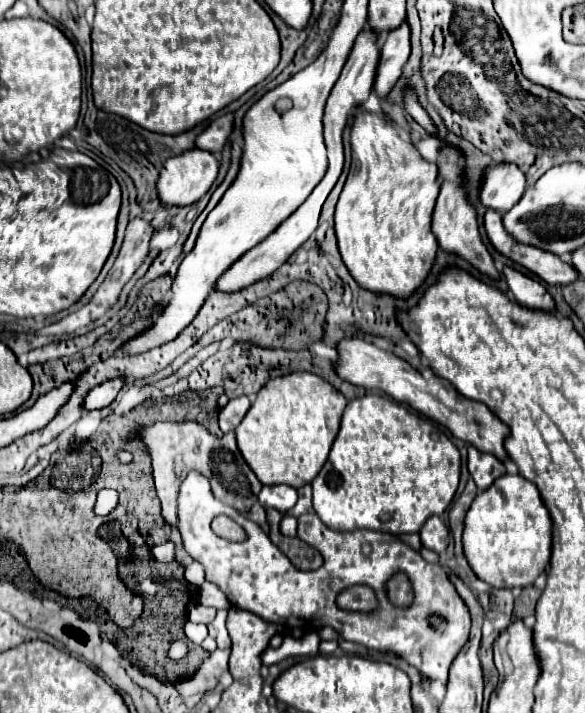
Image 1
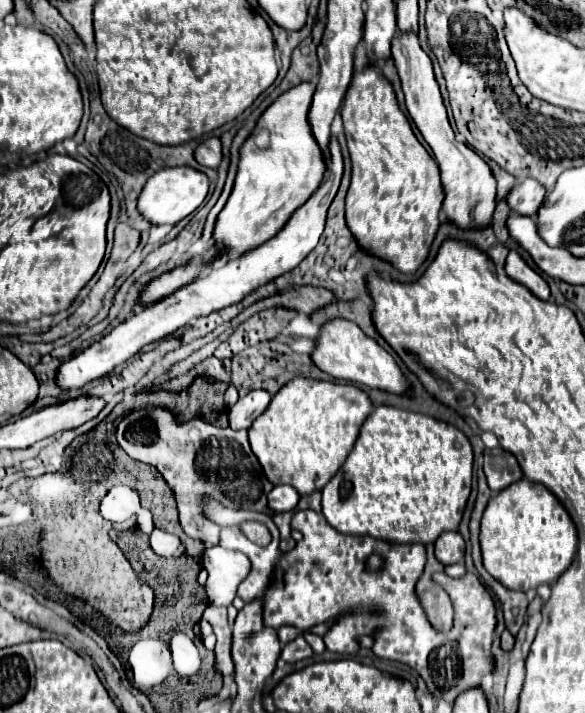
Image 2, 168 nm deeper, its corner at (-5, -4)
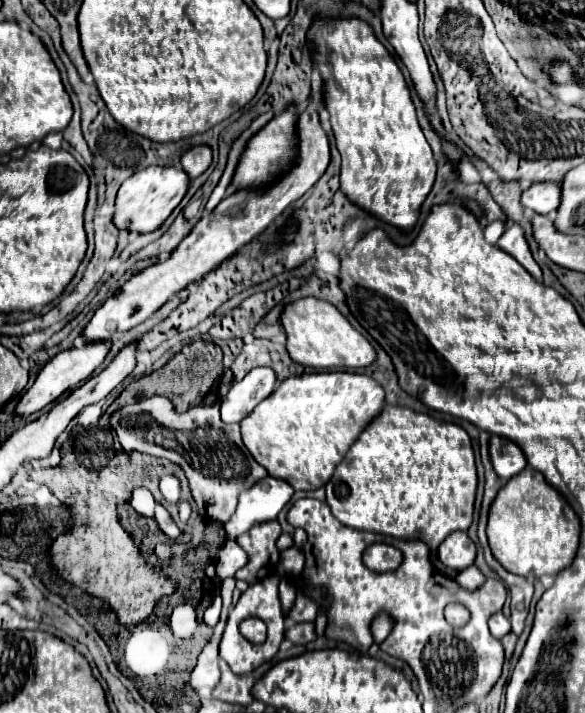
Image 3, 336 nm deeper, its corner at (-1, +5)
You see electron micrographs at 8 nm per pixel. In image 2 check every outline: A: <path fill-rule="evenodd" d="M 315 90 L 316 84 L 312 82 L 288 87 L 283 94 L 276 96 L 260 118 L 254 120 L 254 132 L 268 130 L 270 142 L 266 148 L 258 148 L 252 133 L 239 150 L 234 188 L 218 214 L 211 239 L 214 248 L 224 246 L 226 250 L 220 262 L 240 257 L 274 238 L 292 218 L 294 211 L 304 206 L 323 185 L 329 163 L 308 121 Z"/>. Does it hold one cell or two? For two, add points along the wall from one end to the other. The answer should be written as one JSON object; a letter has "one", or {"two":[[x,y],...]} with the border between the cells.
{"A":"one"}

